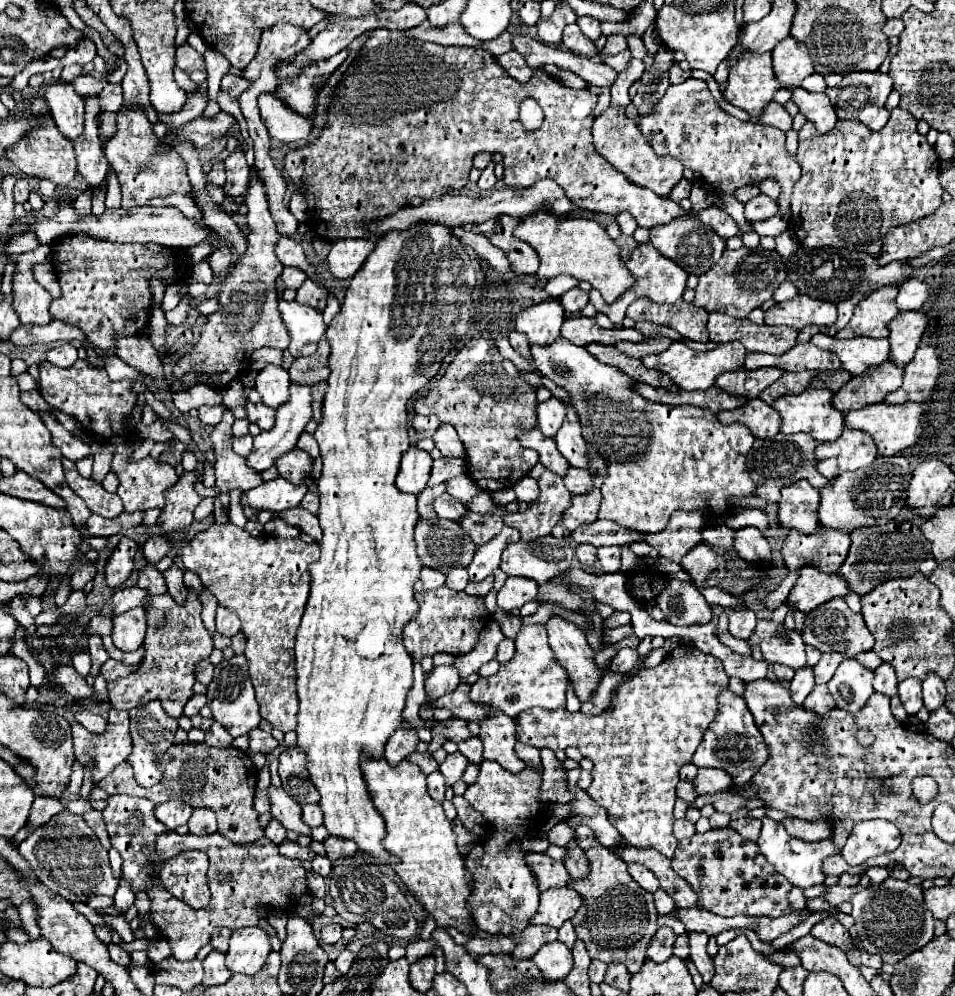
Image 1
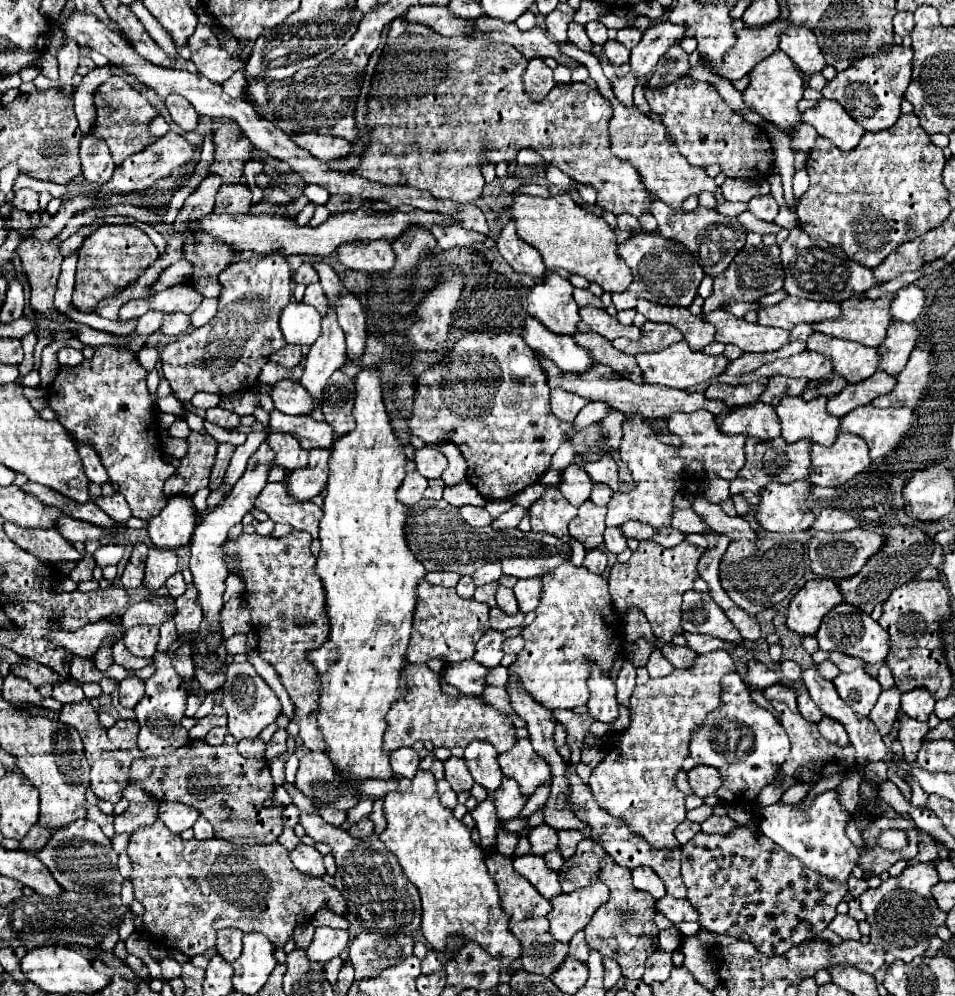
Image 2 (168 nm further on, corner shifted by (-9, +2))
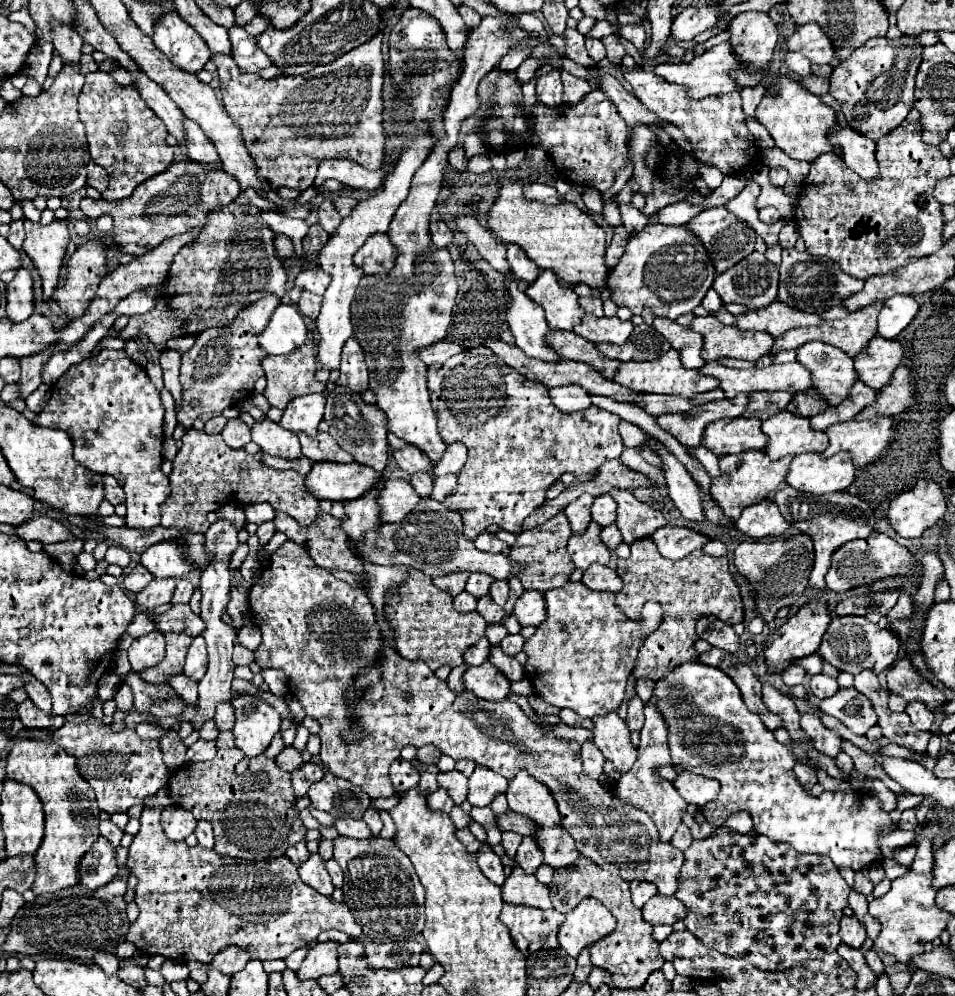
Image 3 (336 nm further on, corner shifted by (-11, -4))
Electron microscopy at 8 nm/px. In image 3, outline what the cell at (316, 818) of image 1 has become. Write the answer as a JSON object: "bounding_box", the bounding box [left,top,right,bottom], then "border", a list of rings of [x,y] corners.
{"bounding_box":[336,819,374,839],"border":[[[338,819],[336,821],[336,829],[340,835],[344,837],[352,837],[352,839],[370,839],[374,837],[372,831],[368,831],[368,825],[362,819]]]}

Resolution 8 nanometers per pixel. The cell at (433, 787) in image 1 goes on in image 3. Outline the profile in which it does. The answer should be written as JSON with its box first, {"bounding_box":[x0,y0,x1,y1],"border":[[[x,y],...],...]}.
{"bounding_box":[426,789,454,813],"border":[[[438,789],[432,795],[428,795],[426,797],[426,803],[428,803],[428,807],[432,811],[440,811],[440,813],[450,813],[450,809],[454,807],[452,799],[448,797],[448,793],[444,789]]]}

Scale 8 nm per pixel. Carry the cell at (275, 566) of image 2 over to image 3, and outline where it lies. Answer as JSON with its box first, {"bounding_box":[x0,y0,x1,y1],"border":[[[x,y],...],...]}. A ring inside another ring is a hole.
{"bounding_box":[248,541,684,895],"border":[[[286,541],[272,553],[270,565],[262,569],[248,599],[254,623],[262,631],[262,643],[254,651],[256,663],[262,669],[282,669],[292,683],[288,685],[290,693],[306,709],[306,715],[312,715],[320,723],[320,759],[330,773],[358,785],[372,799],[390,797],[396,791],[388,779],[388,769],[400,759],[400,751],[406,745],[434,745],[454,761],[472,759],[508,781],[518,771],[528,771],[528,775],[544,783],[554,795],[562,825],[584,857],[592,859],[598,867],[630,865],[632,881],[654,883],[660,895],[676,893],[678,873],[684,863],[682,851],[670,843],[660,843],[658,829],[644,811],[620,803],[598,781],[584,775],[580,745],[576,741],[566,741],[550,729],[536,725],[516,703],[508,699],[488,703],[476,699],[468,689],[454,693],[432,669],[408,663],[398,651],[386,647],[384,679],[364,691],[364,699],[356,703],[356,711],[348,711],[344,691],[352,687],[352,679],[364,667],[372,667],[372,659],[376,659],[376,651],[380,651],[384,639],[380,639],[376,611],[372,611],[364,589],[352,587],[320,569],[304,547]],[[352,715],[364,727],[360,743],[344,743],[344,731],[348,731]]]}

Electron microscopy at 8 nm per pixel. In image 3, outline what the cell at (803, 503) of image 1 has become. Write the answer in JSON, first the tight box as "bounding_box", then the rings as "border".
{"bounding_box":[736,501,790,539],"border":[[[762,501],[742,511],[740,519],[736,521],[736,527],[746,537],[762,539],[762,537],[782,537],[790,529],[790,523],[780,515],[774,503]]]}

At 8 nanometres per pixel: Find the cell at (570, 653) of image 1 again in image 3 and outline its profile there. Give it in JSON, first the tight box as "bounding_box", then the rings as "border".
{"bounding_box":[594,711,636,773],"border":[[[616,711],[594,717],[594,743],[618,773],[626,773],[636,761],[636,747],[630,743],[628,725]]]}

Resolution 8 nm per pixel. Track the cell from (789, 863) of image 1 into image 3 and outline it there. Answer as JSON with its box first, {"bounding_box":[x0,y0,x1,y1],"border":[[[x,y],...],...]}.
{"bounding_box":[652,661,898,871],"border":[[[696,661],[682,663],[672,673],[656,681],[652,697],[656,699],[656,707],[658,711],[662,711],[664,721],[668,723],[668,747],[670,747],[672,765],[682,767],[684,771],[712,777],[720,783],[718,797],[700,809],[704,819],[712,827],[724,825],[732,813],[744,809],[752,815],[754,827],[758,833],[774,841],[784,841],[800,853],[828,855],[838,869],[850,867],[854,871],[860,871],[884,859],[880,853],[878,837],[880,833],[896,831],[898,823],[894,823],[890,815],[880,807],[882,803],[878,801],[878,797],[874,797],[866,789],[824,791],[822,799],[812,797],[810,791],[806,791],[798,783],[792,771],[792,767],[796,765],[796,755],[792,755],[792,751],[786,745],[774,739],[772,731],[764,727],[760,715],[748,711],[736,683],[724,671],[712,669]]]}

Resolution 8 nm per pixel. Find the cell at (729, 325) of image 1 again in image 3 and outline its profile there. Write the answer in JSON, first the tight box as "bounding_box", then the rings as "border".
{"bounding_box":[688,317,774,361],"border":[[[694,317],[688,325],[692,331],[698,331],[704,337],[702,359],[718,361],[722,357],[758,361],[762,355],[770,353],[774,337],[768,333],[756,331],[740,331],[738,327],[724,325],[716,317]]]}

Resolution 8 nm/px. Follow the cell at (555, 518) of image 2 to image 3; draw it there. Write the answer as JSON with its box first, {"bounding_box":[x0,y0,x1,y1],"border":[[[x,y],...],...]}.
{"bounding_box":[510,513,574,591],"border":[[[564,513],[552,517],[548,523],[544,525],[538,525],[530,531],[522,531],[520,537],[516,537],[516,543],[512,545],[512,551],[510,551],[510,557],[520,563],[524,569],[516,573],[516,577],[522,581],[524,589],[532,589],[532,591],[550,591],[550,589],[556,589],[560,585],[564,585],[570,577],[570,573],[574,571],[574,563],[568,559],[568,551],[566,551],[566,545],[568,545],[568,539],[572,537],[570,533],[570,523],[568,523],[568,517]]]}

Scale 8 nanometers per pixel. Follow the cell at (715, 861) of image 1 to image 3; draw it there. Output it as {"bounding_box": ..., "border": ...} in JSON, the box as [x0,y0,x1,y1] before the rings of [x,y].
{"bounding_box":[676,827,850,971],"border":[[[718,827],[710,837],[702,839],[702,841],[692,841],[692,847],[688,847],[688,851],[684,851],[684,865],[678,875],[676,899],[680,899],[686,907],[686,917],[684,917],[686,929],[690,933],[694,933],[706,947],[712,947],[712,949],[720,951],[722,955],[748,959],[748,963],[752,963],[754,967],[760,967],[760,971],[784,971],[788,967],[796,967],[800,963],[804,963],[808,959],[816,959],[824,953],[836,951],[836,947],[840,945],[838,923],[842,919],[842,909],[848,905],[848,893],[850,893],[850,885],[842,879],[842,875],[838,873],[832,859],[828,859],[824,855],[800,855],[798,851],[792,851],[792,847],[788,847],[786,843],[772,843],[772,839],[768,839],[764,835],[742,835],[728,827]]]}

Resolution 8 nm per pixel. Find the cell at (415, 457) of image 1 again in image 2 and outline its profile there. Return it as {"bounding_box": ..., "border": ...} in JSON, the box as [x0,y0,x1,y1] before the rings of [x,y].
{"bounding_box":[398,461,428,505],"border":[[[410,461],[406,465],[406,479],[402,481],[402,487],[398,489],[398,501],[406,503],[406,505],[414,505],[422,499],[424,489],[428,487],[428,479],[422,477],[414,465],[414,461]]]}

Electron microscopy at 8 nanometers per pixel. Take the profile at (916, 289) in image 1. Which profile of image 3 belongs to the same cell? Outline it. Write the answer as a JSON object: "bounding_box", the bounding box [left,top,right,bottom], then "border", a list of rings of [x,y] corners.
{"bounding_box":[878,295,918,339],"border":[[[896,295],[884,301],[878,315],[878,335],[884,339],[894,339],[902,329],[910,325],[918,313],[918,303],[912,295]]]}

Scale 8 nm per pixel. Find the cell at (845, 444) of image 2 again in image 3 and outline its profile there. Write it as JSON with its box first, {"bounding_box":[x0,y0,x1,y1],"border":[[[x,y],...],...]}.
{"bounding_box":[786,451,856,495],"border":[[[844,451],[830,459],[824,459],[820,453],[802,453],[792,459],[786,483],[804,493],[824,495],[848,489],[854,481],[854,473],[856,467]]]}

